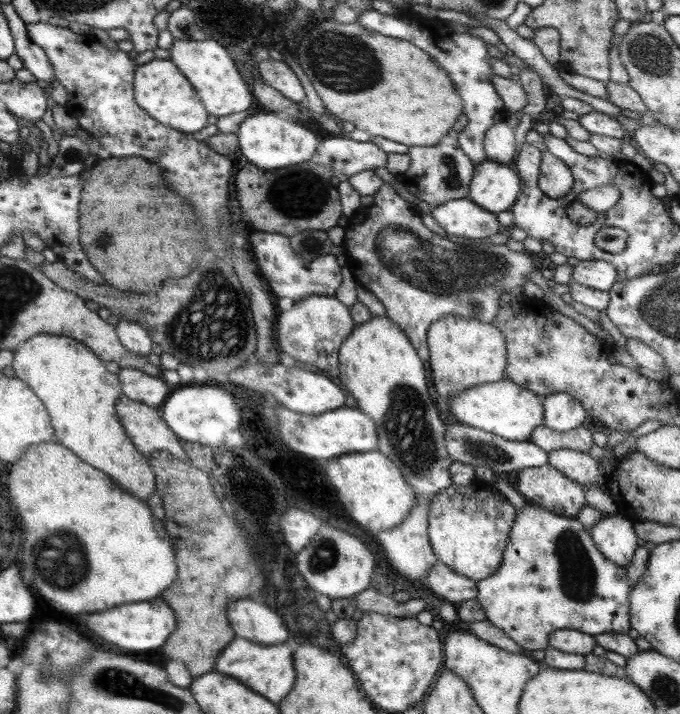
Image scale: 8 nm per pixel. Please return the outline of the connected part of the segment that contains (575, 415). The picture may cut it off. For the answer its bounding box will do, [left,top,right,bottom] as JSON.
[541,392,586,432]

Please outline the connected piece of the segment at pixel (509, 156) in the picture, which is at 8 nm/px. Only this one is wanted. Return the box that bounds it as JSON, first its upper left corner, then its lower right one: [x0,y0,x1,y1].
[483,121,517,165]

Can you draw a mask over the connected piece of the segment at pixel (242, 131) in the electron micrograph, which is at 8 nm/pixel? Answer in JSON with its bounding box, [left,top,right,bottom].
[237,112,317,170]

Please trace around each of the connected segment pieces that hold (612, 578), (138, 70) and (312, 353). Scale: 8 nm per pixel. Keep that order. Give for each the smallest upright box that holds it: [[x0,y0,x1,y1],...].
[[475,503,630,653],[133,59,207,135],[272,296,354,380]]

